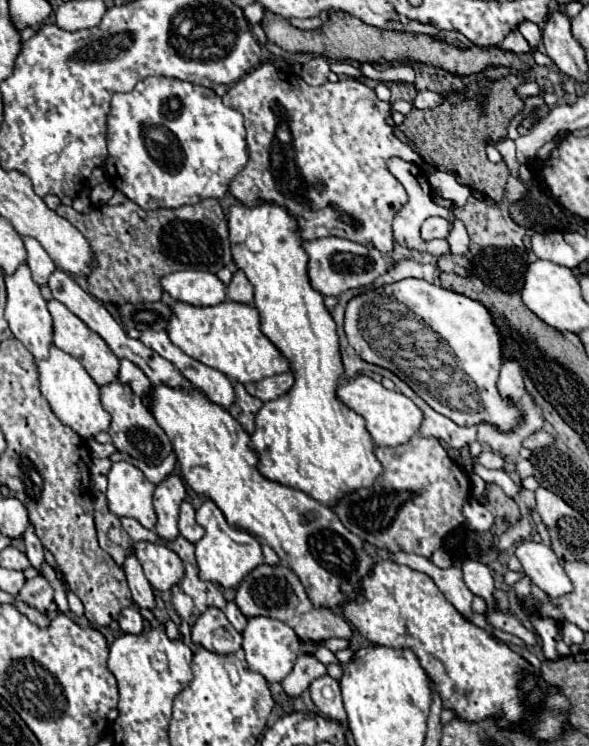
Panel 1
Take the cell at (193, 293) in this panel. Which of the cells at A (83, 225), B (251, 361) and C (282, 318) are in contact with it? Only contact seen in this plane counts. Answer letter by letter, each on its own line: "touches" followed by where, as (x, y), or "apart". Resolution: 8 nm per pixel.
A: touches (184, 269)
B: touches (198, 305)
C: apart

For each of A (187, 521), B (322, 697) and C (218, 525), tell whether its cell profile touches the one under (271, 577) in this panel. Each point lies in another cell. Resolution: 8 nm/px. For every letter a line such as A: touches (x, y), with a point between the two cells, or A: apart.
A: apart
B: apart
C: touches (248, 573)

